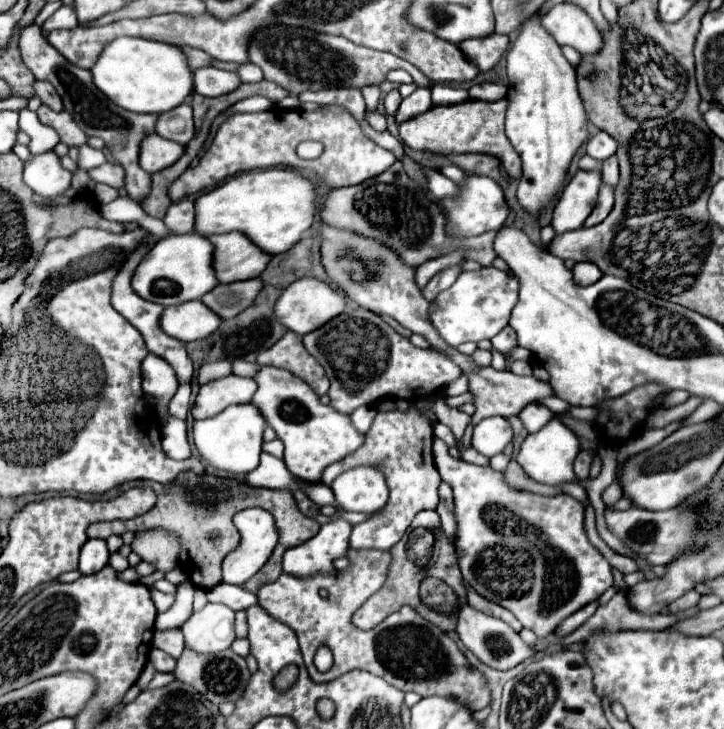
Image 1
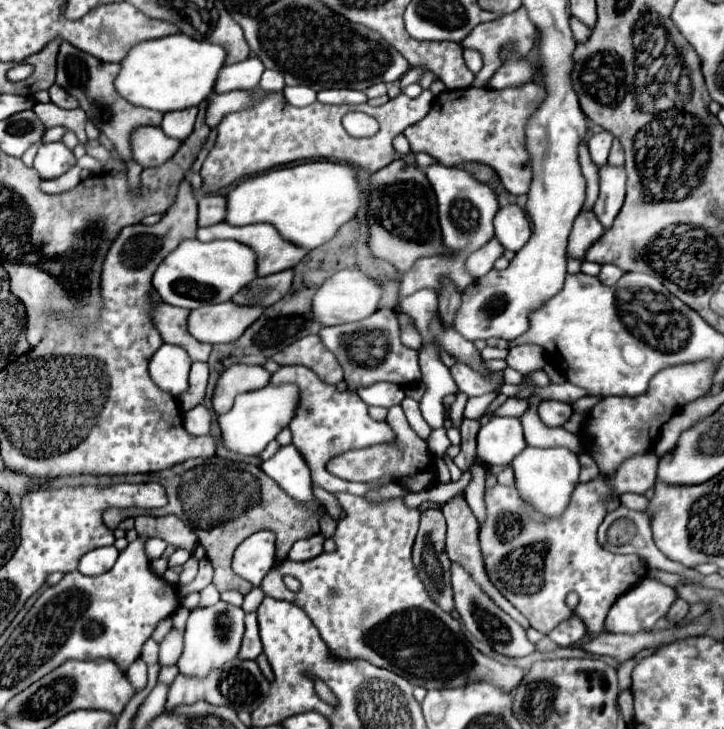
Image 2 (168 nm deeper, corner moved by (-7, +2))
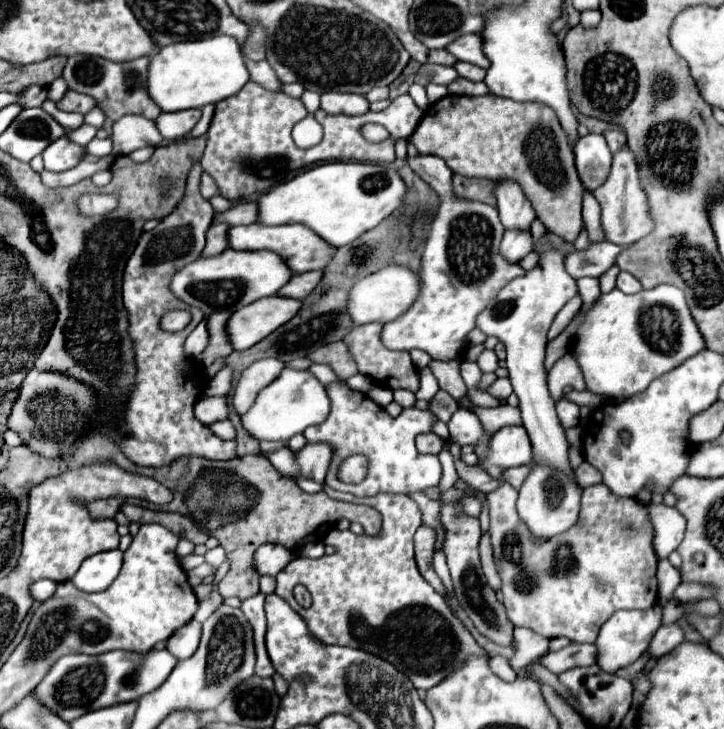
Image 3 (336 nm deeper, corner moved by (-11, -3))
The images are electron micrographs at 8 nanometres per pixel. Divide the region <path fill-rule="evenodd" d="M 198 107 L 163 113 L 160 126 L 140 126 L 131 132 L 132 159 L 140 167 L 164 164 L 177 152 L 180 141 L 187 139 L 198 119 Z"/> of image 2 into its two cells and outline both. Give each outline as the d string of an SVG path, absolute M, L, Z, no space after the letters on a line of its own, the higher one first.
M198 107L185 108L183 111L173 111L163 113L161 130L166 136L185 140L194 130L196 119L198 119Z
M140 126L131 132L130 141L132 159L144 169L164 164L180 146L180 140L166 136L160 126Z

